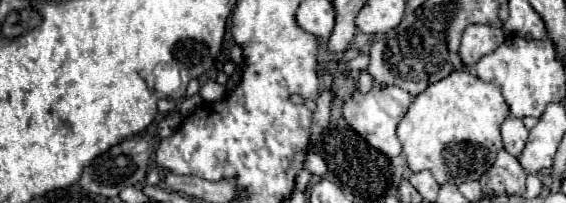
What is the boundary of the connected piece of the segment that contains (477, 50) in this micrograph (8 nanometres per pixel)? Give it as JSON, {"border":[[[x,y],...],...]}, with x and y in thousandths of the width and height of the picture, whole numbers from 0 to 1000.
{"border":[[[832,118],[822,138],[814,187],[811,276],[822,335],[836,335],[853,276],[882,236],[896,187],[892,138],[875,138],[867,118]]]}

